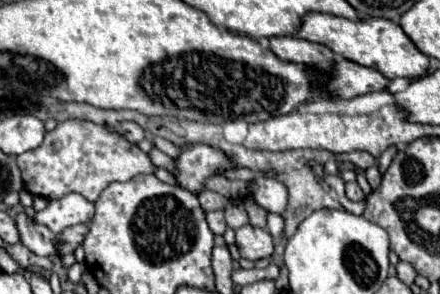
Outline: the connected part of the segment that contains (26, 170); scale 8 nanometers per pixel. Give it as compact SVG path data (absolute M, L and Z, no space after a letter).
M85 119L61 121L45 135L45 141L37 149L19 155L17 165L25 189L33 195L59 199L75 191L89 201L99 199L101 191L115 181L127 181L141 173L149 175L157 169L149 155L143 153L135 143L129 143L123 139L123 135L111 131L107 125L97 125Z

